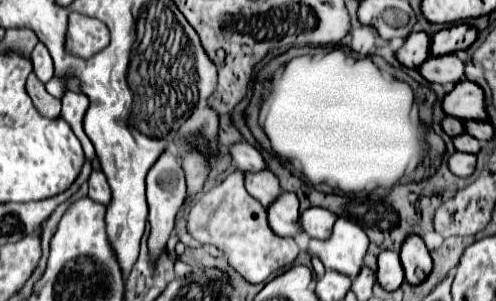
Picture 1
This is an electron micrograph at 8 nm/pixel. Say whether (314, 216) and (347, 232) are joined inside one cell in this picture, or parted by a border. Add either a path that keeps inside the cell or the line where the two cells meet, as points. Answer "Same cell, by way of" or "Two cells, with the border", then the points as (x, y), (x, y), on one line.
Two cells, with the border (307, 239), (328, 239), (332, 235), (332, 230), (335, 221), (337, 221), (338, 218)

